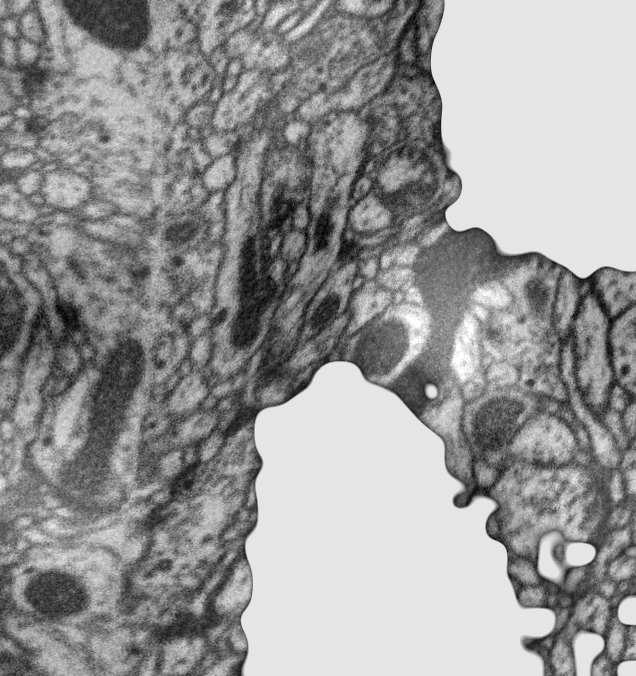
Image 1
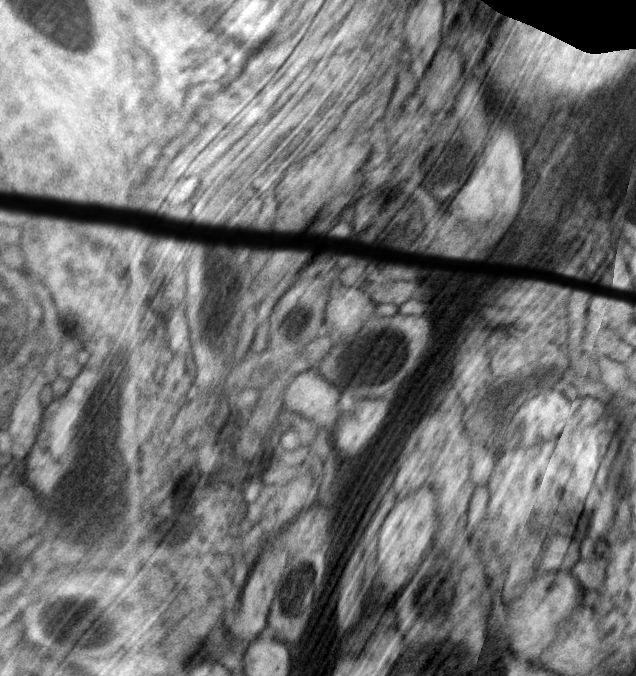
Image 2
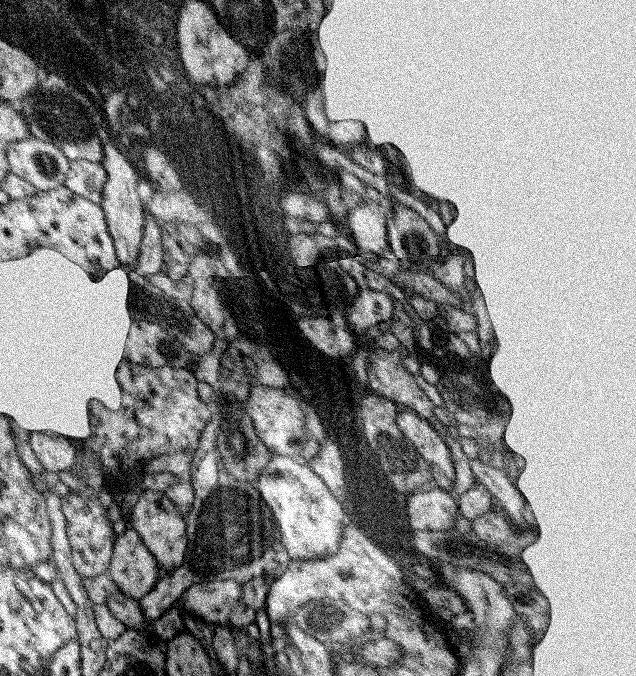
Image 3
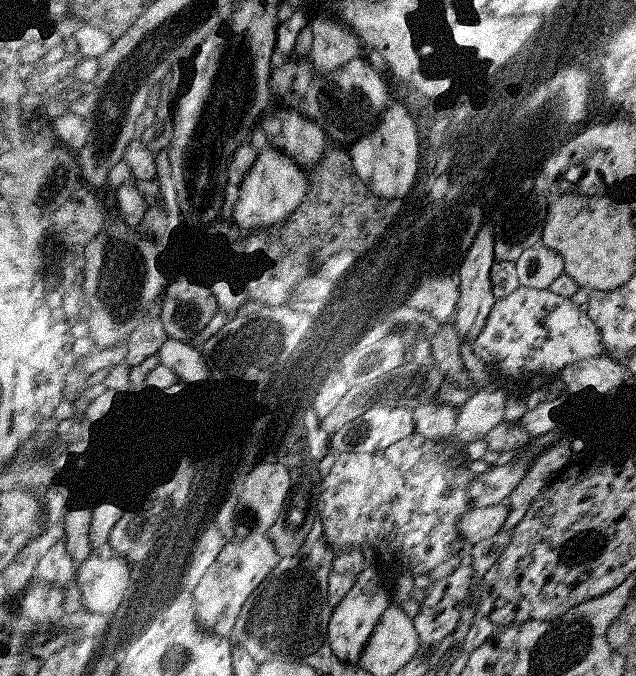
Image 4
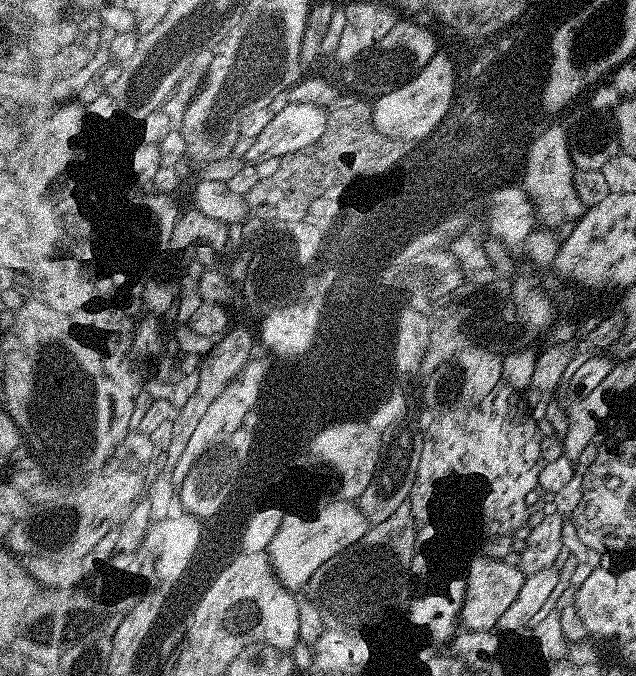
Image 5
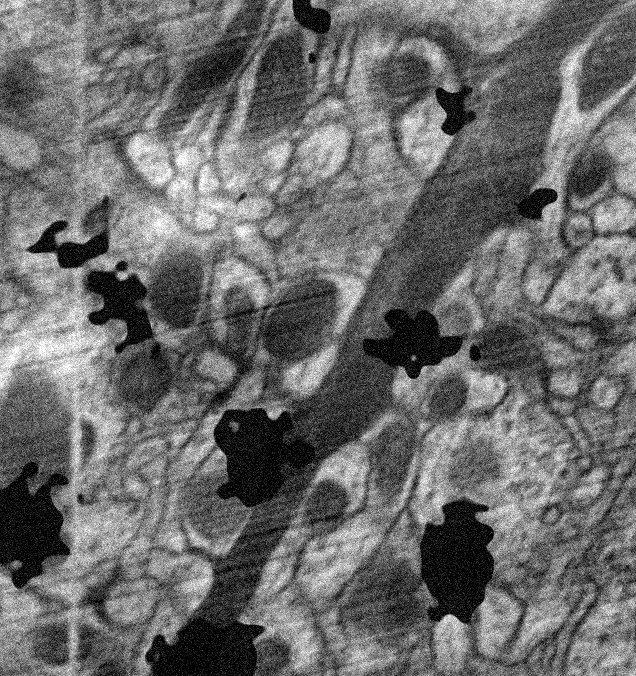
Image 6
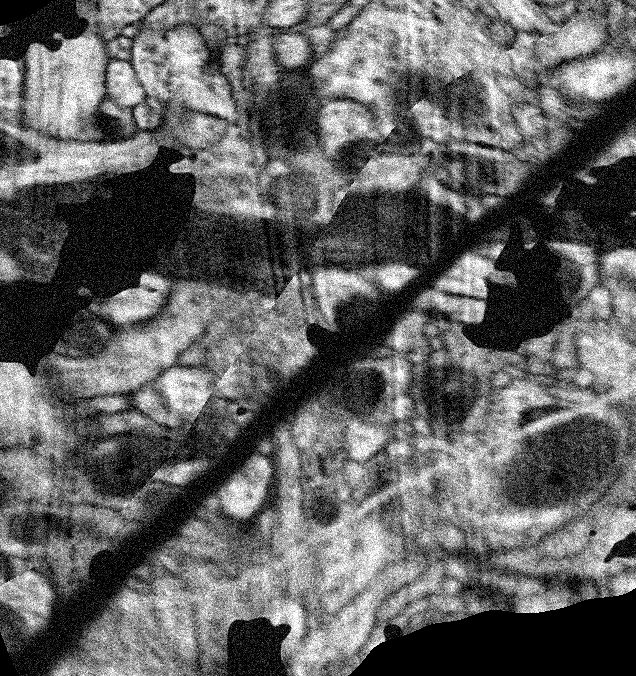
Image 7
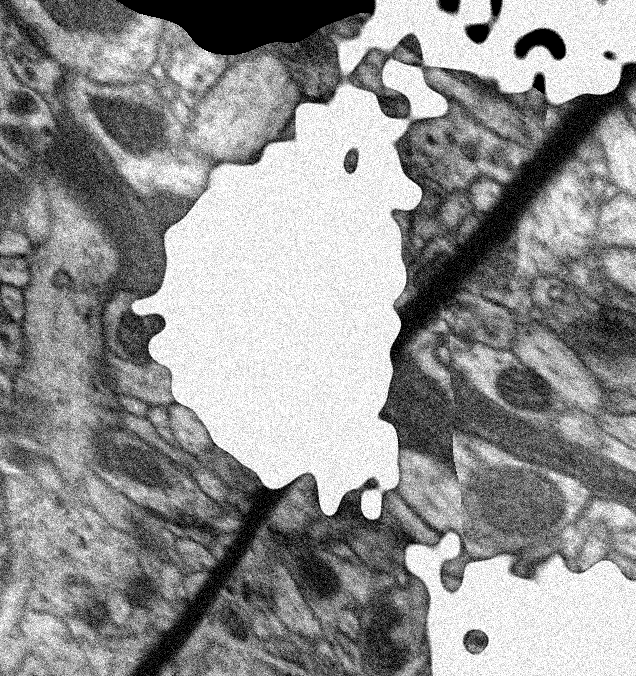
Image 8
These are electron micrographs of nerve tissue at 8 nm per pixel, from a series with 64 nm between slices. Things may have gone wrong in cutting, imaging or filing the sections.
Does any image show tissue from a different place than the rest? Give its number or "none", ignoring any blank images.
none

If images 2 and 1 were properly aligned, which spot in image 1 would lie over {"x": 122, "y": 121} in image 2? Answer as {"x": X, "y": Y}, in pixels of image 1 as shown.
{"x": 166, "y": 92}

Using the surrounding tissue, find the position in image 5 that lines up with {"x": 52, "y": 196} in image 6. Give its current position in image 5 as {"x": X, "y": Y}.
{"x": 11, "y": 164}

